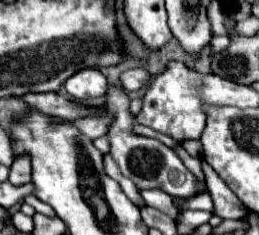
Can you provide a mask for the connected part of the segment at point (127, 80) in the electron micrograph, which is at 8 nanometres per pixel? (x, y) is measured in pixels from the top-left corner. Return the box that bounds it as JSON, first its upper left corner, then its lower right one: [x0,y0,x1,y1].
[120,67,150,91]

